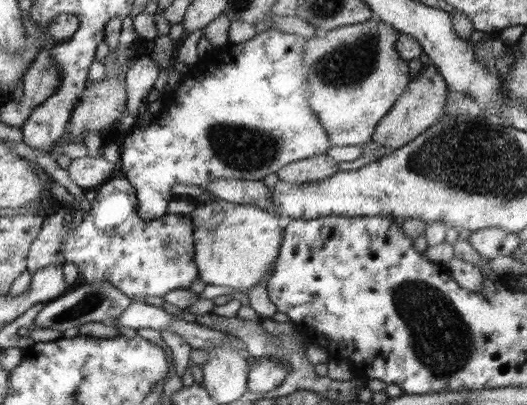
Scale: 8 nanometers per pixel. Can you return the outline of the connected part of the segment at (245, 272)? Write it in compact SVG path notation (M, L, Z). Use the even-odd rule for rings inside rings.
M209 199L196 203L196 210L189 215L193 223L194 261L199 269L199 278L208 285L232 287L234 291L247 293L251 287L256 287L272 274L282 244L282 227L280 214L262 208L230 203L220 199Z

